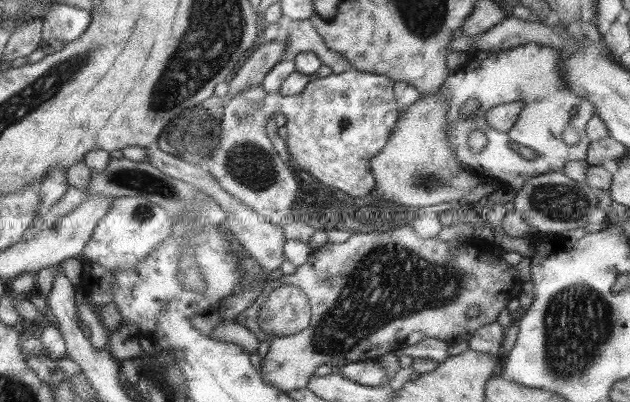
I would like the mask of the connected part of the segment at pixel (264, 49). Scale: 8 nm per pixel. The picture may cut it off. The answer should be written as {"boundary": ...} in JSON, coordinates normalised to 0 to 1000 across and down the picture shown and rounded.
{"boundary":[[[454,95],[444,102],[414,104],[403,127],[387,147],[384,164],[368,194],[362,197],[360,231],[352,244],[359,256],[371,231],[397,216],[413,211],[419,187],[440,157],[454,124]]]}

